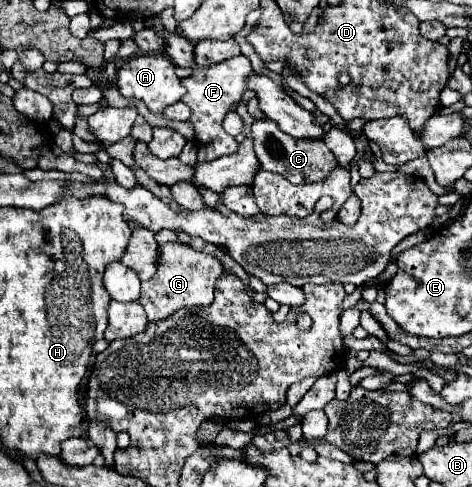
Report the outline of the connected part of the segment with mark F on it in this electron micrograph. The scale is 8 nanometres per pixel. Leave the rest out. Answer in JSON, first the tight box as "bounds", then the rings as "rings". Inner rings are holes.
{"bounds":[181,55,251,163],"rings":[[[239,55],[235,59],[211,65],[205,71],[195,69],[189,77],[182,79],[181,82],[189,82],[189,91],[183,95],[181,101],[189,105],[193,111],[191,123],[195,125],[195,147],[199,149],[199,163],[209,163],[237,151],[239,147],[237,141],[223,131],[221,121],[227,115],[229,107],[239,103],[243,91],[247,89],[249,73],[251,73],[251,61],[245,55]]]}

